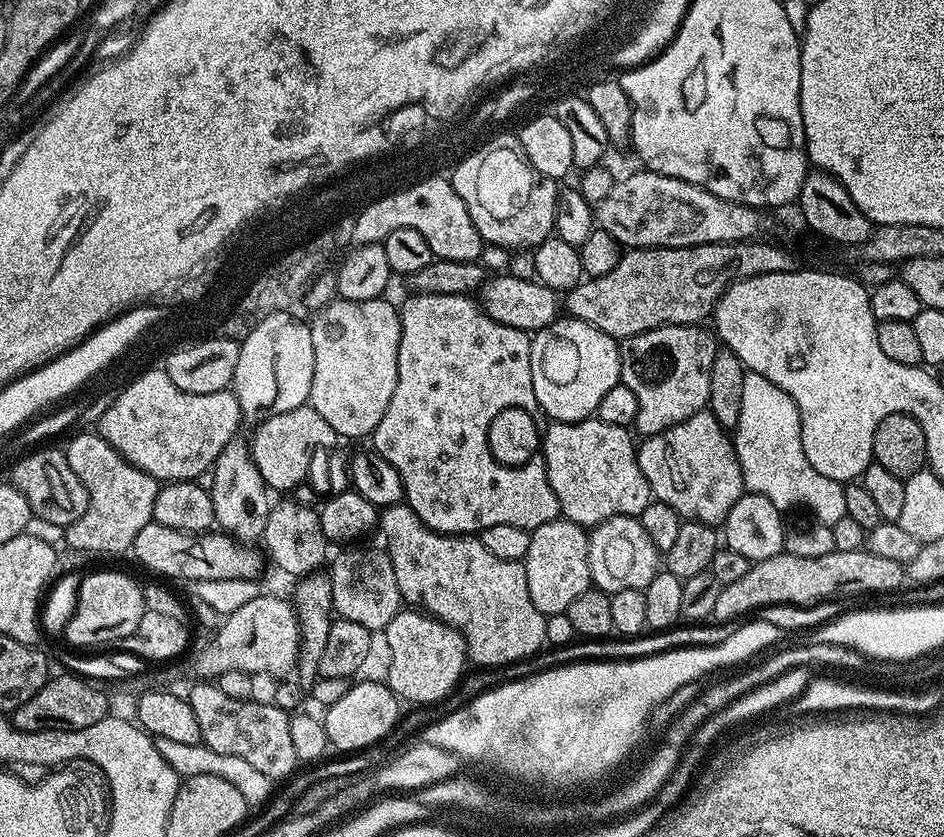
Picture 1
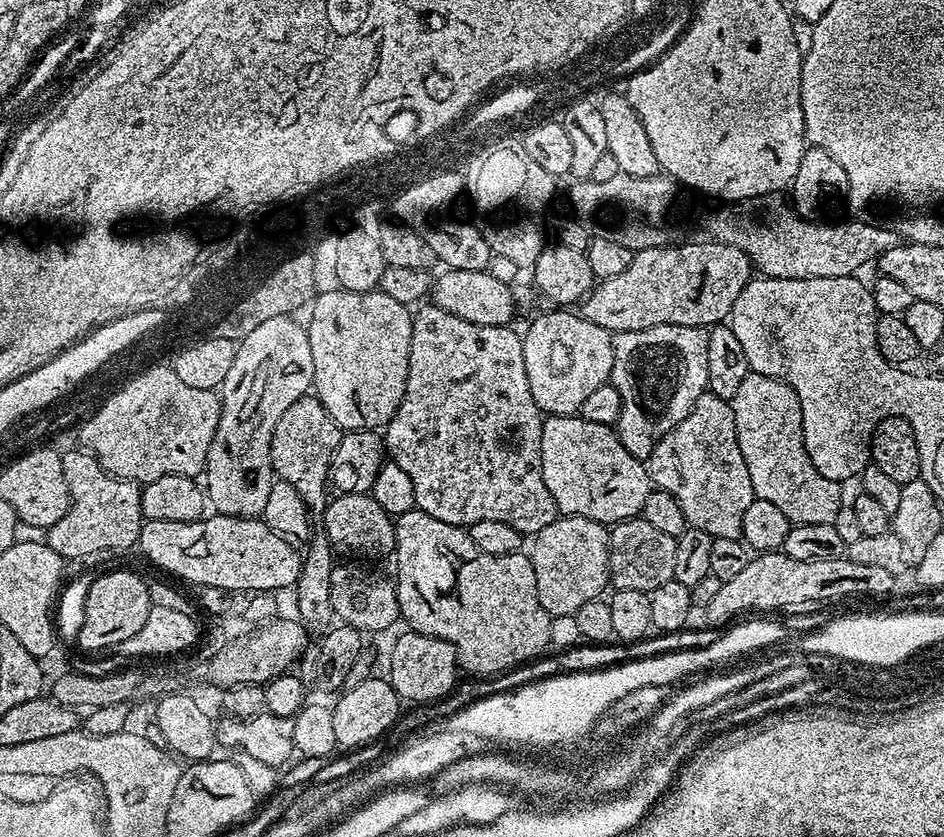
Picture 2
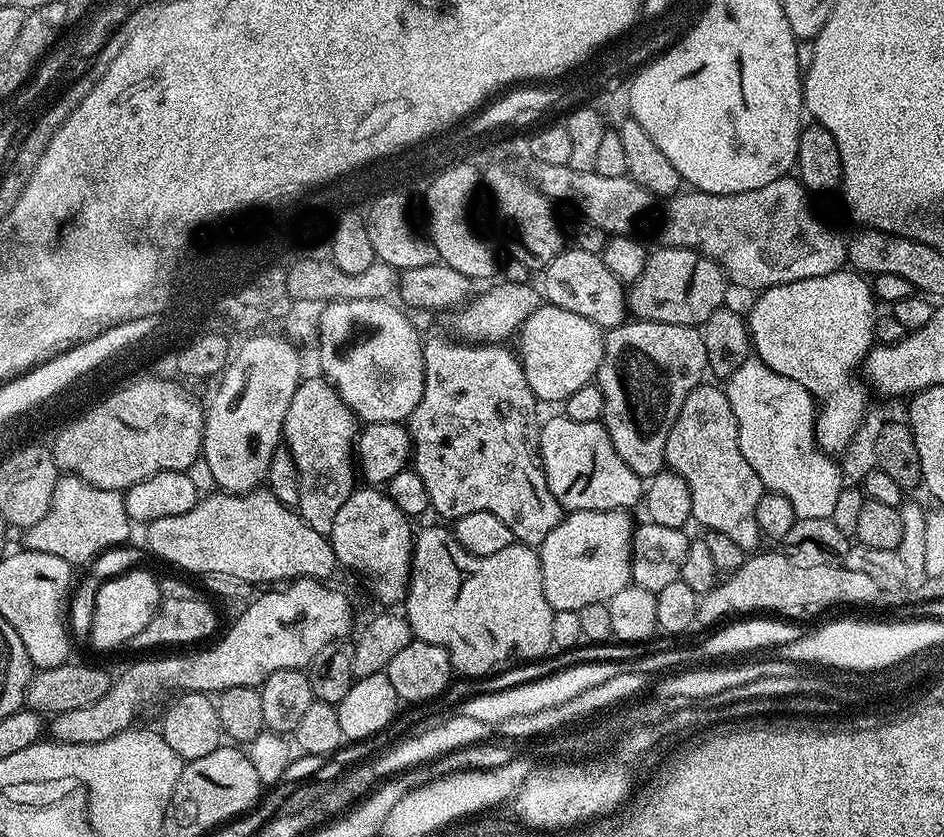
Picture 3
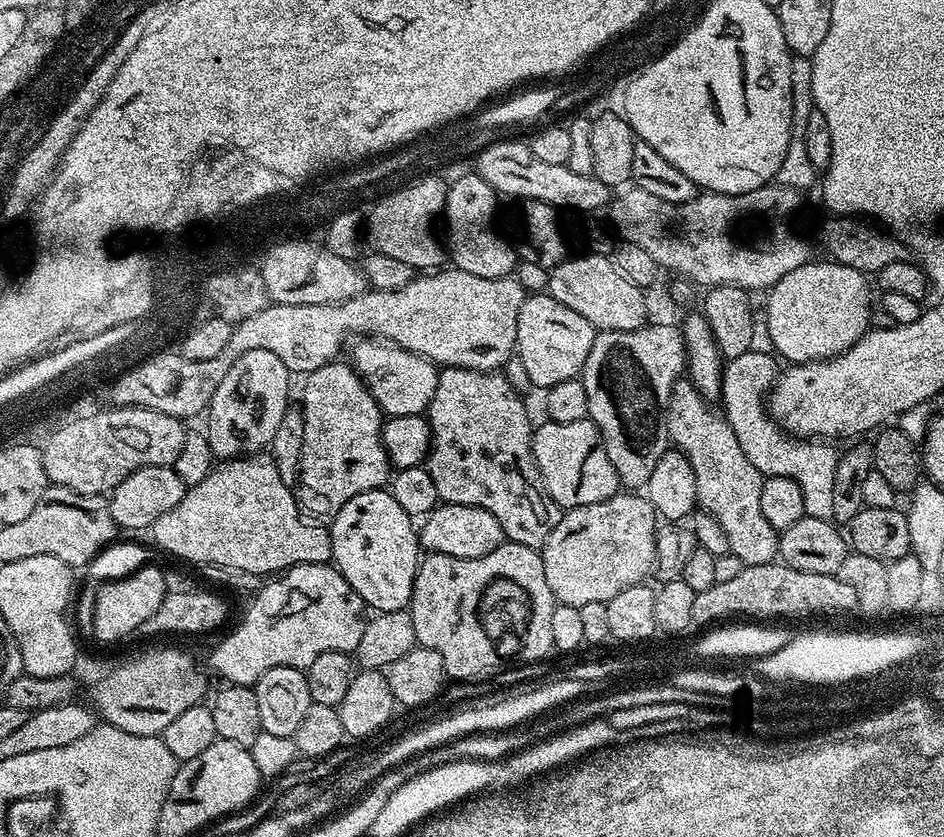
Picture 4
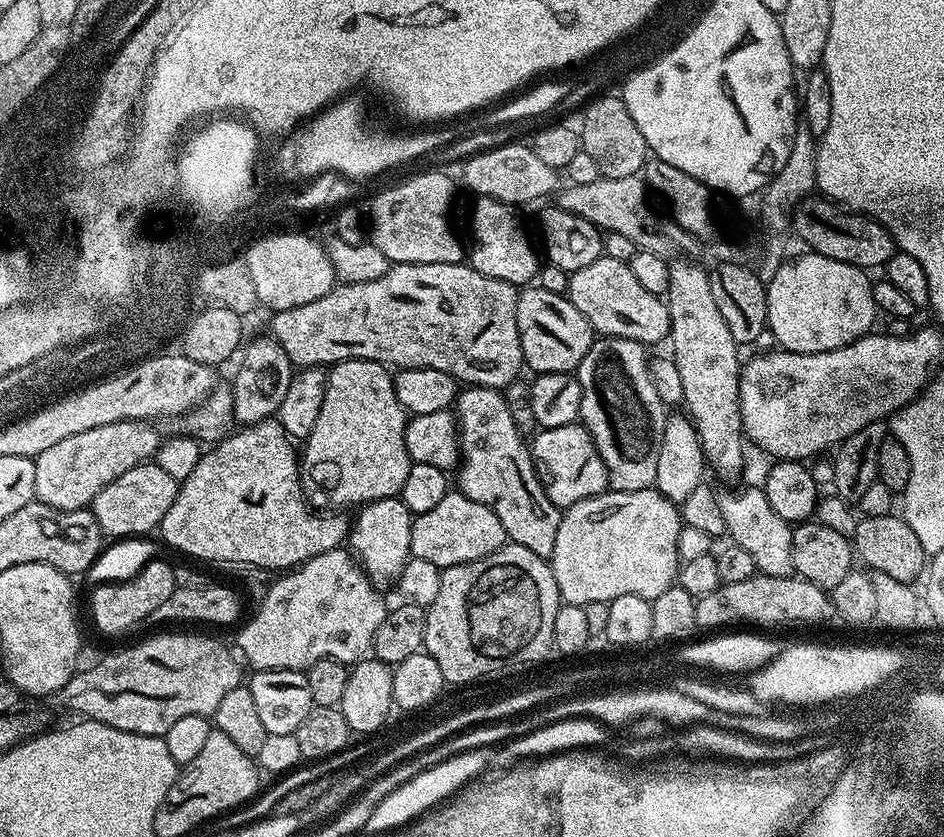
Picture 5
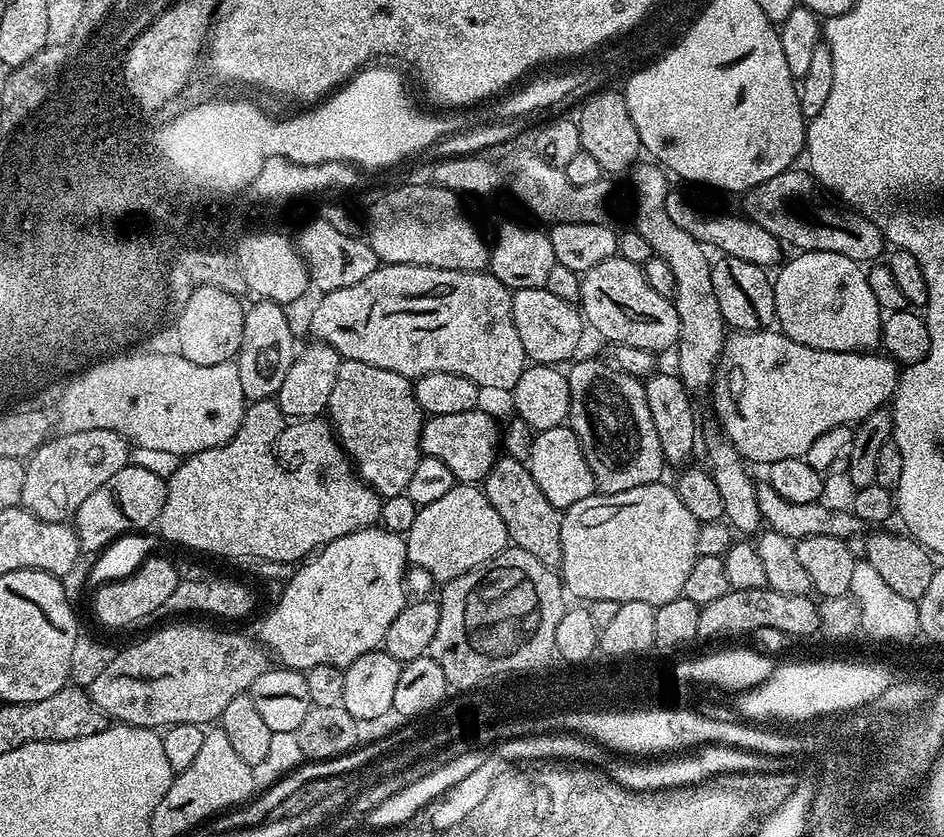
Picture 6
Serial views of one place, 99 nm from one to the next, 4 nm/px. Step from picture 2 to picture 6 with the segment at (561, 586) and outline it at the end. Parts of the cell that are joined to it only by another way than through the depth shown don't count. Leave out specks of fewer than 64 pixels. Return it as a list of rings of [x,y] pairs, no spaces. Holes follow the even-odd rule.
[[[657,482],[647,484],[646,486],[634,486],[634,490],[622,490],[621,492],[610,492],[607,494],[592,495],[582,502],[574,502],[574,506],[570,506],[562,515],[562,562],[559,571],[562,573],[562,583],[569,593],[572,592],[577,596],[577,601],[591,602],[594,600],[619,600],[621,604],[626,602],[646,602],[650,605],[665,604],[674,598],[682,595],[686,586],[686,577],[690,575],[690,566],[694,566],[698,555],[696,543],[698,542],[698,534],[700,524],[694,518],[694,514],[690,514],[690,510],[686,510],[686,506],[682,506],[682,498],[678,498],[675,487],[671,483]]]

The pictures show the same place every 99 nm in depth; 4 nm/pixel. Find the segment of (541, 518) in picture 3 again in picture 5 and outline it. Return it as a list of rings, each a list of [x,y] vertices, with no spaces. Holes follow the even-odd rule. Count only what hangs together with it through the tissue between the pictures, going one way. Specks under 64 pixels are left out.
[[[468,386],[456,397],[454,415],[458,425],[458,473],[460,472],[458,491],[474,502],[482,502],[482,506],[490,506],[490,510],[498,514],[498,522],[502,522],[504,535],[511,543],[526,546],[526,550],[534,550],[534,554],[548,558],[554,550],[554,538],[558,538],[562,512],[554,506],[554,502],[550,502],[550,498],[546,498],[546,490],[536,477],[536,468],[532,465],[529,445],[520,437],[520,428],[504,401],[504,395],[498,388]]]

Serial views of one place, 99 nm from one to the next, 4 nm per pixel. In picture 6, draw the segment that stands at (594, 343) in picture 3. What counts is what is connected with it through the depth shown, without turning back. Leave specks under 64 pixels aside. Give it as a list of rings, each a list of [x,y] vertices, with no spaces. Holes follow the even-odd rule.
[[[545,287],[515,289],[512,292],[512,318],[514,330],[518,330],[518,338],[522,338],[525,357],[538,364],[560,366],[563,360],[571,361],[577,355],[580,335],[586,332],[581,313],[573,305],[562,302],[562,298],[550,294]]]

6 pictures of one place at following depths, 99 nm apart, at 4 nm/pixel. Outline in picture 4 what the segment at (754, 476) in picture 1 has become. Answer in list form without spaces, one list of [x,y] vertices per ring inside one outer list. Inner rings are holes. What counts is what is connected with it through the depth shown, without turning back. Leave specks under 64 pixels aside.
[[[749,349],[746,354],[727,361],[723,372],[723,386],[721,388],[722,412],[734,436],[738,440],[738,446],[746,454],[746,458],[753,463],[764,477],[789,477],[798,482],[802,489],[803,506],[805,515],[829,520],[833,517],[834,510],[834,474],[837,472],[837,462],[839,453],[835,452],[831,443],[822,440],[811,440],[808,438],[793,437],[780,427],[778,422],[770,416],[767,410],[767,396],[776,382],[776,377],[780,373],[780,366],[777,359],[769,353],[758,352],[758,349]]]

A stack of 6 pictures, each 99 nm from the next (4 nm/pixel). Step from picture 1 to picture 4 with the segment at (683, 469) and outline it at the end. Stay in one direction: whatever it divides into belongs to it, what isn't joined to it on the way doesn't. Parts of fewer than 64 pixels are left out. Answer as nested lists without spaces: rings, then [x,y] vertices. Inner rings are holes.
[[[678,379],[670,390],[670,398],[664,412],[664,429],[668,432],[668,439],[674,445],[675,451],[680,452],[690,462],[694,470],[694,486],[698,486],[697,505],[714,518],[718,518],[722,530],[726,530],[730,553],[737,555],[744,566],[773,563],[780,555],[780,532],[774,526],[770,526],[770,522],[766,522],[766,514],[762,514],[762,486],[765,477],[746,458],[746,454],[738,446],[734,430],[728,425],[725,417],[712,408],[715,407],[704,399],[691,380]]]

